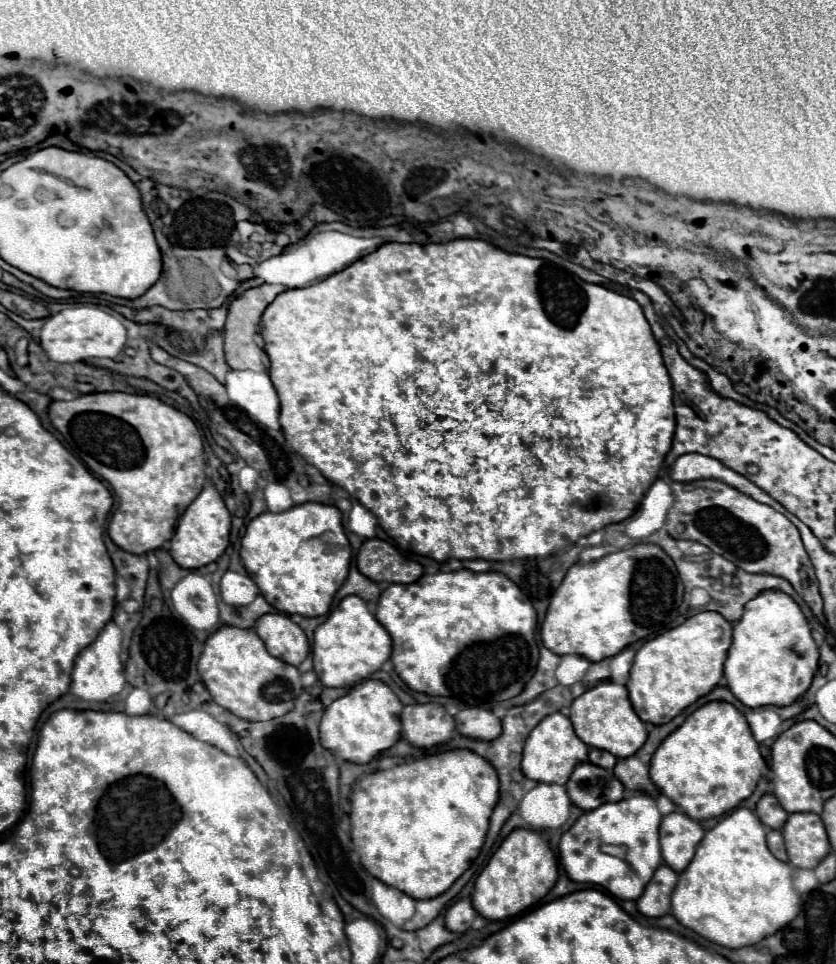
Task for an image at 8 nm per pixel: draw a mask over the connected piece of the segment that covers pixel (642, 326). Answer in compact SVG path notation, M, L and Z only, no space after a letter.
M455 238L449 240L447 244L399 244L399 242L385 242L381 244L377 250L373 250L371 254L355 260L353 264L349 264L347 268L343 268L341 272L331 274L325 280L319 280L313 286L305 286L305 288L293 288L293 290L285 290L281 294L277 294L277 298L265 308L263 316L261 316L261 336L265 342L265 352L269 356L269 378L279 394L279 424L281 430L285 434L287 444L299 452L311 466L315 466L329 482L345 488L355 500L359 500L367 510L371 510L377 520L379 526L395 540L395 544L403 550L403 552L413 552L413 554L421 554L421 556L429 556L433 560L449 560L449 558L457 558L457 560L473 560L473 558L483 558L483 560L523 560L523 558L547 558L551 554L555 554L561 548L573 546L581 536L587 536L595 530L605 528L607 524L613 522L621 522L625 518L629 518L635 508L637 508L637 500L643 496L643 492L647 492L649 484L653 484L653 480L659 476L659 468L661 462L665 458L665 454L671 448L671 440L673 440L673 432L675 432L675 410L673 402L673 388L671 388L671 378L669 372L663 364L661 358L661 350L657 340L653 338L651 326L643 314L643 308L639 306L637 300L623 296L615 290L609 290L601 284L591 284L581 280L579 276L565 272L563 268L551 264L549 260L543 258L529 258L529 256L521 256L521 254L509 254L485 240L473 240L473 238Z

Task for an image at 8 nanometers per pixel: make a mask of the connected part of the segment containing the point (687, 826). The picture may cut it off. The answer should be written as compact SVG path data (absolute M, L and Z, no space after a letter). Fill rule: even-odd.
M675 810L661 822L661 852L663 862L675 872L683 872L693 860L697 844L705 836L703 826L687 814Z

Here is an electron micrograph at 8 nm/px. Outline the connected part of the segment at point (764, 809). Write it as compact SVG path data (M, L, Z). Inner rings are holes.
M765 794L759 802L757 802L757 808L755 808L759 820L769 826L769 828L775 828L775 830L781 830L785 820L787 820L787 812L781 808L781 804L777 802L777 798L773 794Z

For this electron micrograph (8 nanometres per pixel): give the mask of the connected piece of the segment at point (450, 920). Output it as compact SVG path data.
M461 898L461 900L457 900L457 902L447 910L445 922L447 922L447 928L449 928L451 932L465 932L465 930L471 928L475 916L477 916L477 910L473 908L471 900L469 900L469 898Z

